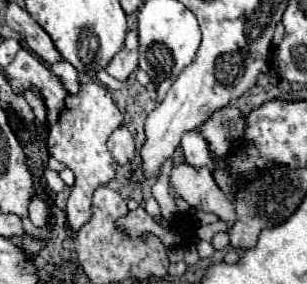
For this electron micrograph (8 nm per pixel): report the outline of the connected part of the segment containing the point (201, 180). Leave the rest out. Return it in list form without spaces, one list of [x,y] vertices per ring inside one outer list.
[[[187,162],[173,164],[169,182],[177,196],[181,196],[191,208],[205,210],[217,214],[223,222],[229,224],[229,228],[235,222],[233,204],[225,198],[225,194],[217,188],[211,168],[193,168]]]

